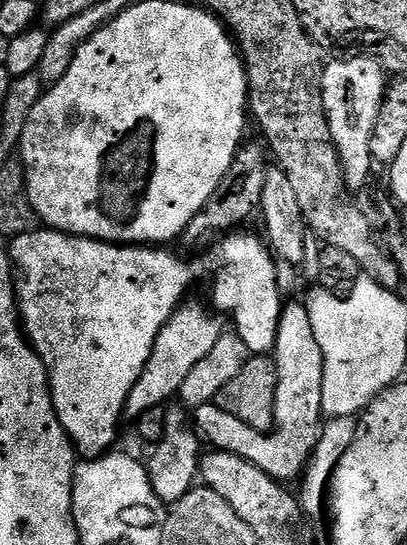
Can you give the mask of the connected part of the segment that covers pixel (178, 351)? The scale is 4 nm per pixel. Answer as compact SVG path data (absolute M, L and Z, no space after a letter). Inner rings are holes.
M180 304L174 315L165 323L165 327L161 327L153 343L153 351L137 383L133 383L133 391L129 391L127 396L125 413L128 418L136 419L150 408L166 406L178 394L181 383L185 383L185 378L189 376L189 371L193 371L193 367L197 367L197 363L201 363L201 359L205 359L205 355L209 355L213 347L217 347L217 339L221 339L225 325L218 321L220 318L210 308L208 309L203 305Z

